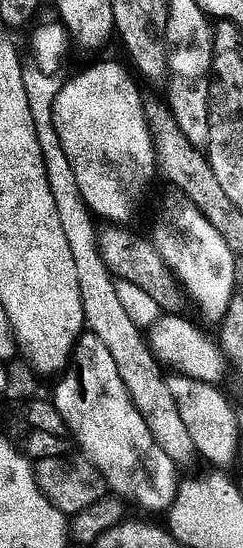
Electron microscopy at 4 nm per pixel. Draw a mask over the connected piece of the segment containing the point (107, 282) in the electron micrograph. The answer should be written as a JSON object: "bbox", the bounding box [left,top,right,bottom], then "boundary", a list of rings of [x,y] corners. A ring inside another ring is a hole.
{"bbox":[25,77,172,413],"boundary":[[[39,77],[25,78],[27,98],[30,99],[31,118],[34,119],[35,134],[38,135],[39,147],[42,149],[43,165],[46,167],[47,183],[54,197],[55,209],[59,222],[66,234],[66,241],[74,255],[75,270],[80,281],[85,326],[96,335],[99,346],[110,353],[116,363],[117,373],[125,385],[132,405],[137,408],[144,405],[148,413],[168,413],[172,409],[172,399],[166,391],[166,375],[158,375],[153,350],[144,343],[133,319],[118,297],[113,276],[110,274],[103,258],[99,254],[98,231],[94,229],[93,216],[80,196],[76,176],[62,149],[55,123],[53,121],[53,105],[60,91],[61,82],[55,78],[44,80]]]}

